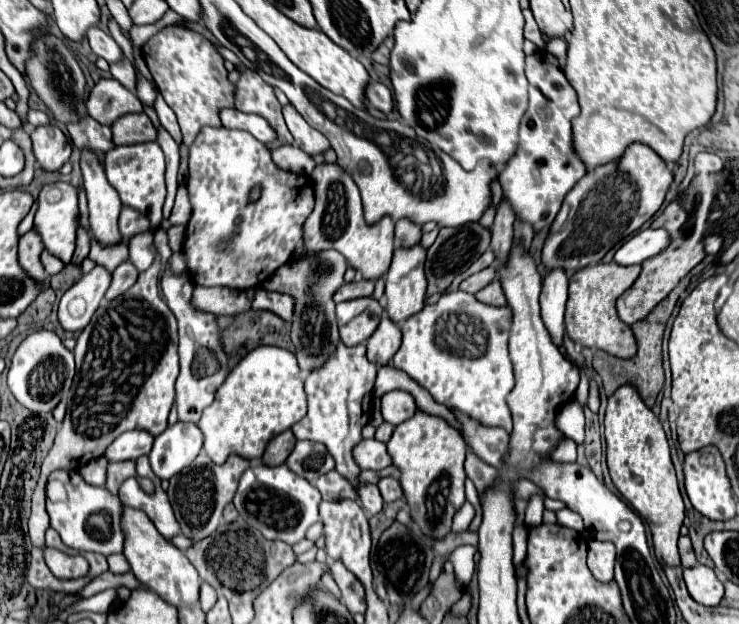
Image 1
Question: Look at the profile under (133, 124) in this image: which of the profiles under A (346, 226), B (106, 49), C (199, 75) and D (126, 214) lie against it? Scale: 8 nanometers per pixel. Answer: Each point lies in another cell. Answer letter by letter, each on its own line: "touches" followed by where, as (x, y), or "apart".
A: apart
B: apart
C: apart
D: apart

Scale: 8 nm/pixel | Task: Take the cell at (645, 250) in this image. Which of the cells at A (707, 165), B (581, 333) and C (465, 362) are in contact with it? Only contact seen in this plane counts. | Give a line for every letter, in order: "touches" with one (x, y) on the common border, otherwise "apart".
A: apart
B: touches (626, 265)
C: apart

